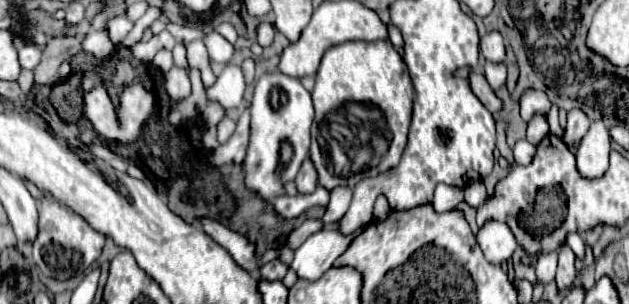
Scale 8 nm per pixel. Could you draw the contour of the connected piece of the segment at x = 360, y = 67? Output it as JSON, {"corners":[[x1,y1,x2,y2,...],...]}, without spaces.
{"corners":[[346,41,330,47,312,89,318,133,310,145,310,159,318,171,318,185,328,191,338,185,354,187,364,177,394,169,408,141,412,99,408,69,390,41]]}

